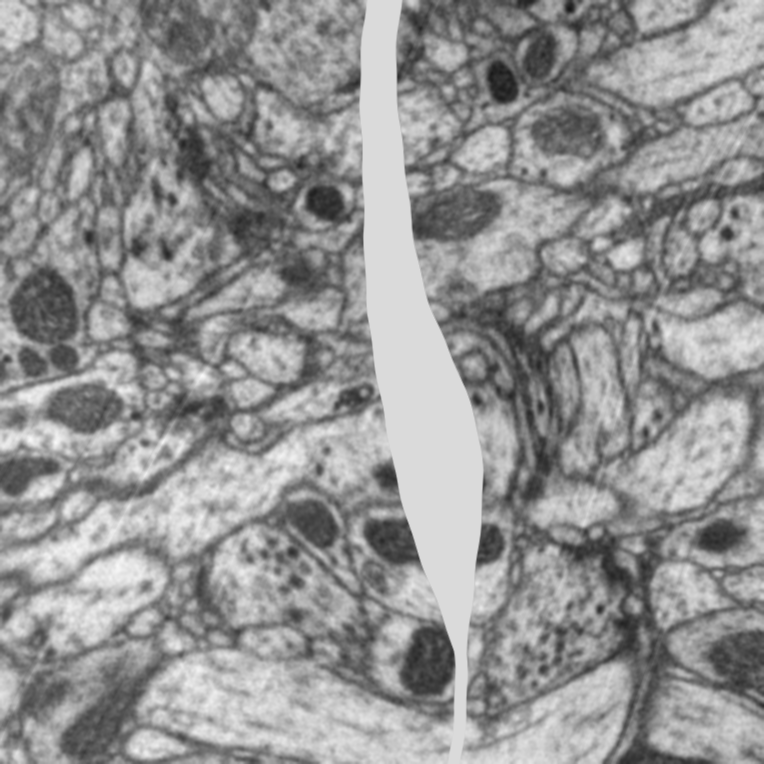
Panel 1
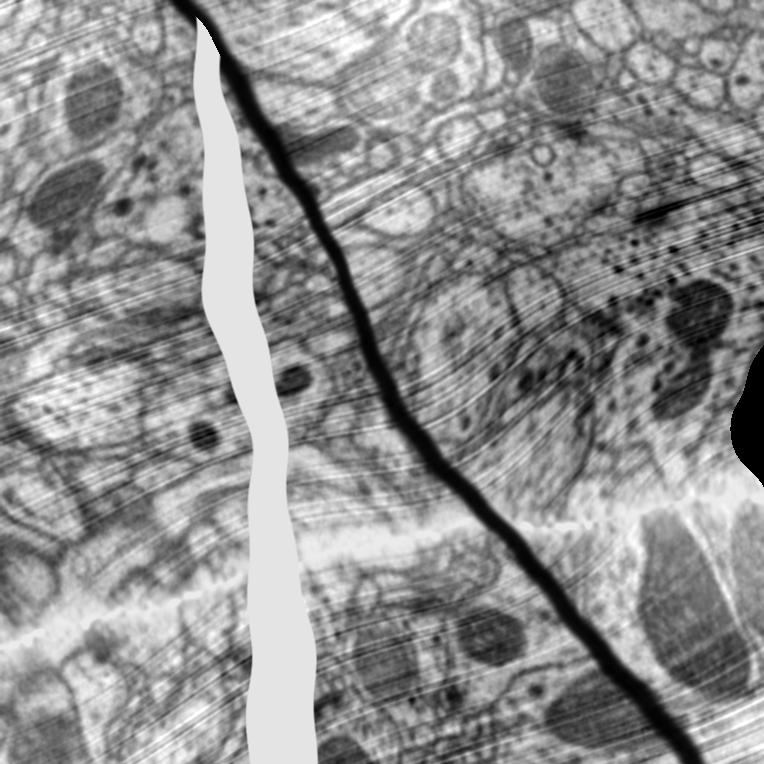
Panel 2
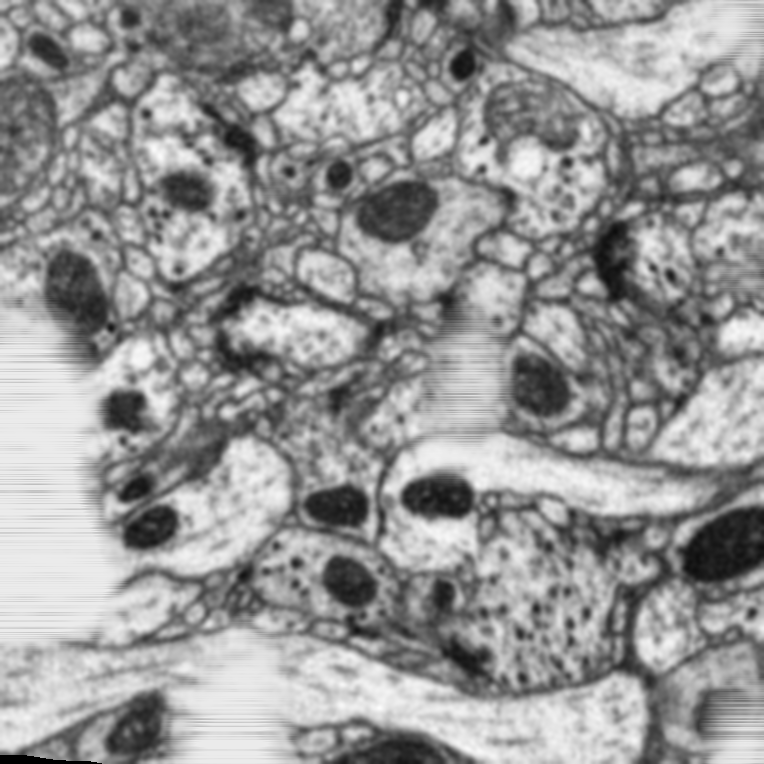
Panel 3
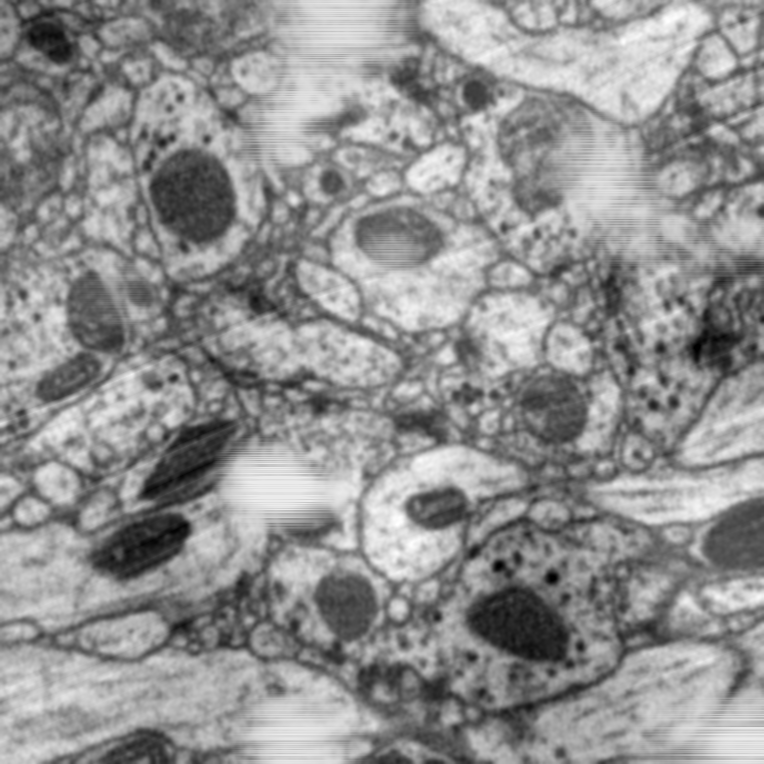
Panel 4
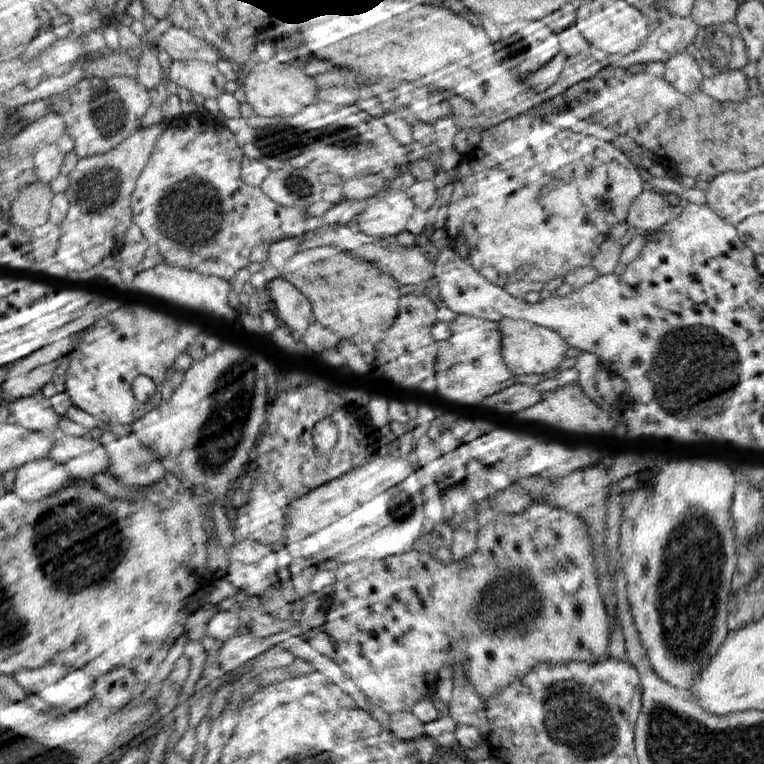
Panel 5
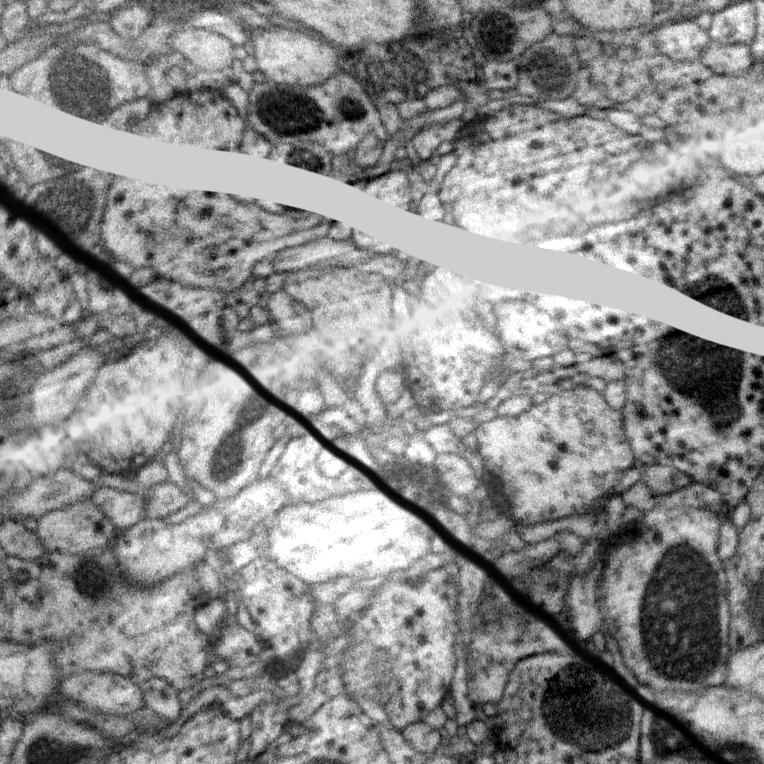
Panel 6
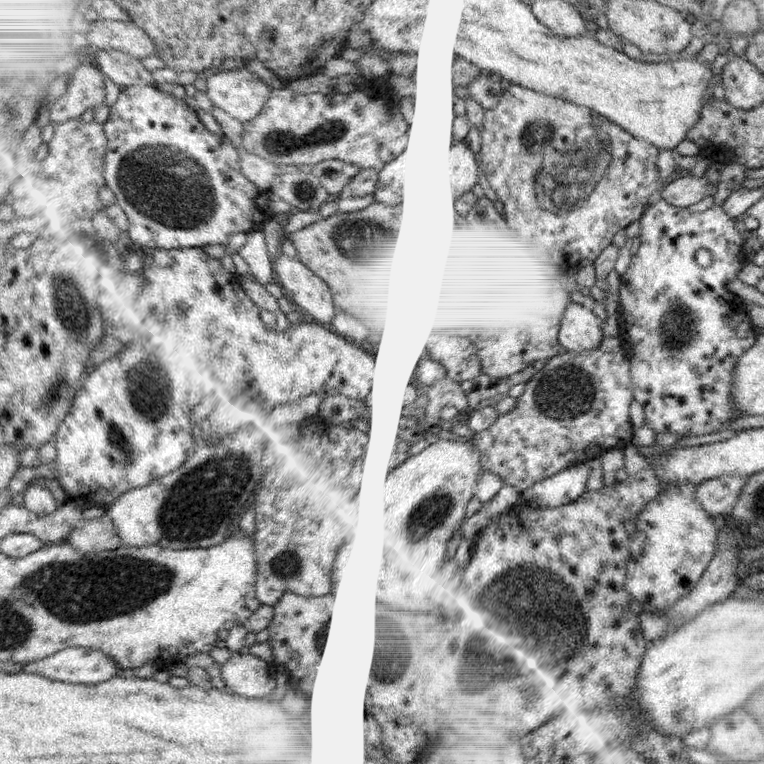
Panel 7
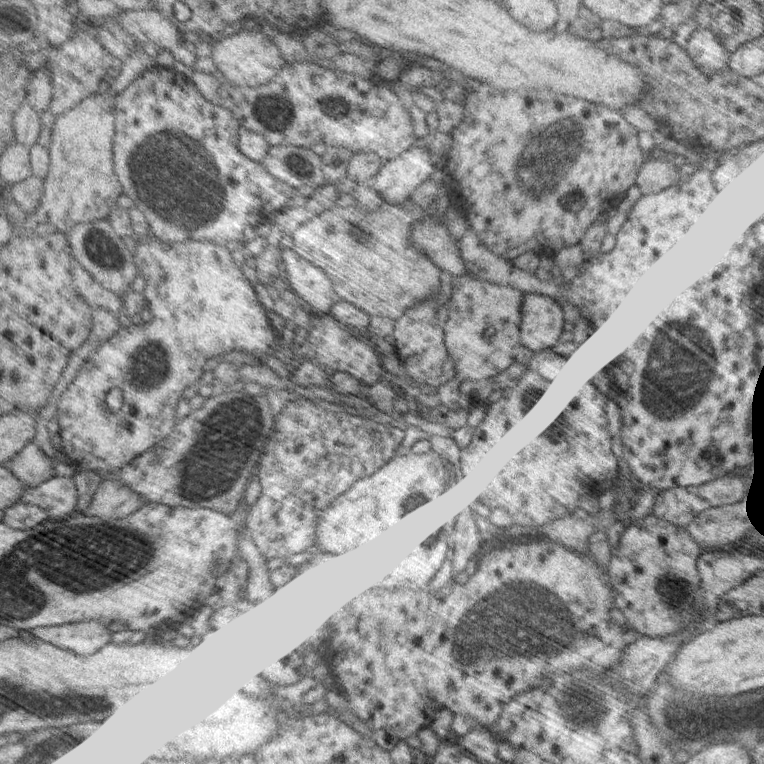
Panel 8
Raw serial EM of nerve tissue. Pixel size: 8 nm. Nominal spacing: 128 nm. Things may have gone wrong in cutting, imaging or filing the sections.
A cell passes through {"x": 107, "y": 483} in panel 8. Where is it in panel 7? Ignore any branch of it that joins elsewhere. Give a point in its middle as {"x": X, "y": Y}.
{"x": 99, "y": 535}

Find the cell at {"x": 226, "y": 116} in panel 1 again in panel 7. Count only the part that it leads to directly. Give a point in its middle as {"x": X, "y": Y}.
{"x": 241, "y": 94}

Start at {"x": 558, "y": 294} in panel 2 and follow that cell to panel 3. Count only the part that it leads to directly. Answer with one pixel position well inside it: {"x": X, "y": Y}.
{"x": 554, "y": 325}

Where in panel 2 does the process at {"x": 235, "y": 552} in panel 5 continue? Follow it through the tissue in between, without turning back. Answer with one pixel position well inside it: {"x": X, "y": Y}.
{"x": 384, "y": 665}

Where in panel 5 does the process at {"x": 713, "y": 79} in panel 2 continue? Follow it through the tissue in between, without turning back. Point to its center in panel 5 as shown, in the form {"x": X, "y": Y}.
{"x": 729, "y": 88}

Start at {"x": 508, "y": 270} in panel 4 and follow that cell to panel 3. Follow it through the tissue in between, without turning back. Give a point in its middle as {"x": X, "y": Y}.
{"x": 507, "y": 249}

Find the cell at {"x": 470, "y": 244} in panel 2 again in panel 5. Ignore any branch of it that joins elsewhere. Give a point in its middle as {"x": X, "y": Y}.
{"x": 693, "y": 326}

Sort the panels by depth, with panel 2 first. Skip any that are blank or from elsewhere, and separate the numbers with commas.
2, 6, 5, 8, 7, 4, 3, 1

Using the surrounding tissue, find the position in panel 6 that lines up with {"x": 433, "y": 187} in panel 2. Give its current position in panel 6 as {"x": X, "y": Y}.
{"x": 410, "y": 184}

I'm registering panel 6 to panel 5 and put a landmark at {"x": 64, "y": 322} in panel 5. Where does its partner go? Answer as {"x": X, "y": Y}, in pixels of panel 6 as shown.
{"x": 47, "y": 371}

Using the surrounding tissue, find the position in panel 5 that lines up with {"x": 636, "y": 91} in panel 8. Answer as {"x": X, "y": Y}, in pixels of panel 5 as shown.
{"x": 631, "y": 121}

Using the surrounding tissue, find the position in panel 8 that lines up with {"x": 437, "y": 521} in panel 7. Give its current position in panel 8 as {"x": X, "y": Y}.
{"x": 450, "y": 531}

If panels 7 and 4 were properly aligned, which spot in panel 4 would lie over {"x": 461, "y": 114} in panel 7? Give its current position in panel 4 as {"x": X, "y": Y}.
{"x": 447, "y": 119}

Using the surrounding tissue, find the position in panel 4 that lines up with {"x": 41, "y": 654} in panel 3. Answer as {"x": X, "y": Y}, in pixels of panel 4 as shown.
{"x": 51, "y": 667}

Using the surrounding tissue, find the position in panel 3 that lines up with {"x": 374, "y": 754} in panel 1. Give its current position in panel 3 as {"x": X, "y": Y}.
{"x": 367, "y": 710}

